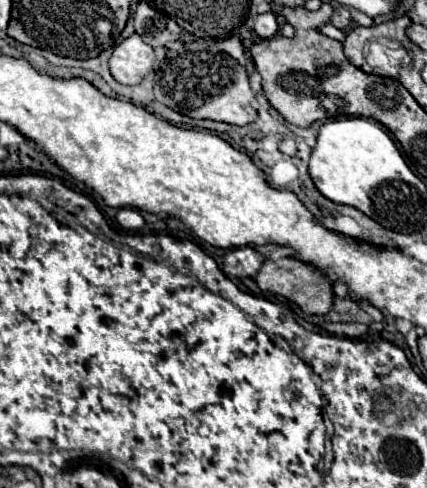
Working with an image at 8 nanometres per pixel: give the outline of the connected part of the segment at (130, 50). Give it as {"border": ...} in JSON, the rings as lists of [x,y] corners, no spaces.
{"border":[[[133,33],[115,45],[109,59],[109,71],[121,85],[137,85],[153,69],[153,49]]]}

